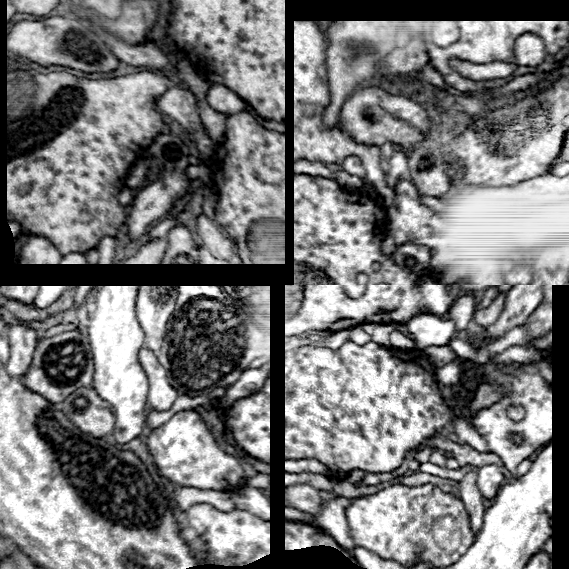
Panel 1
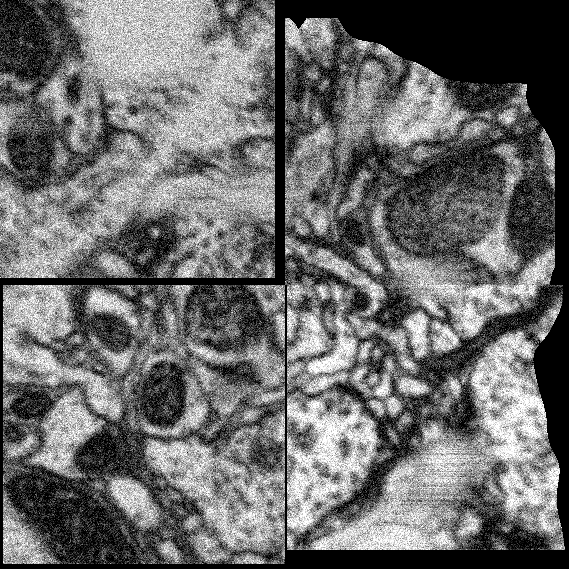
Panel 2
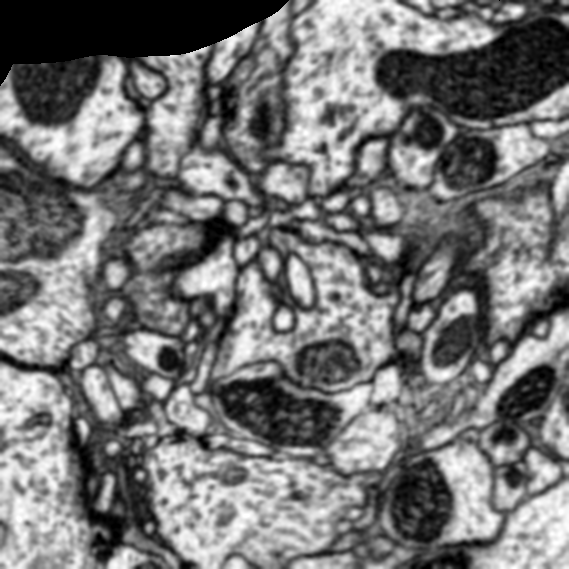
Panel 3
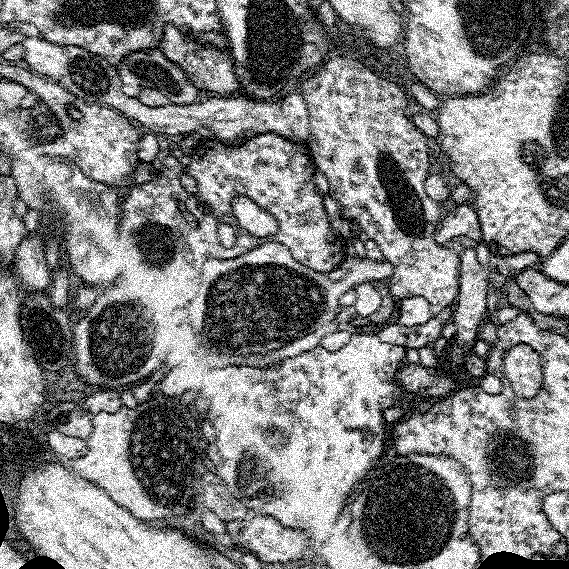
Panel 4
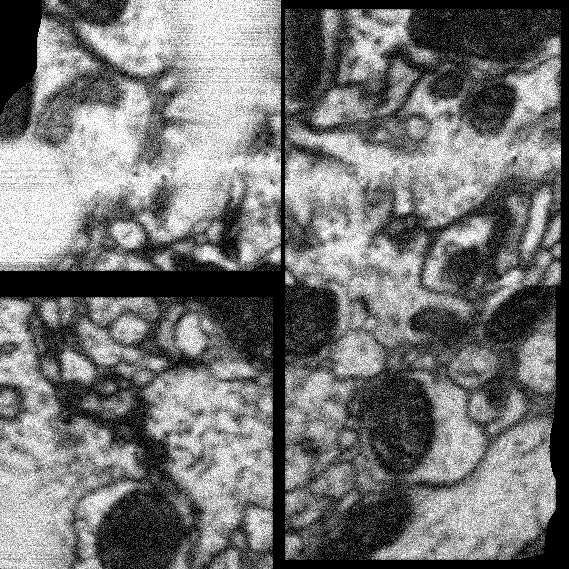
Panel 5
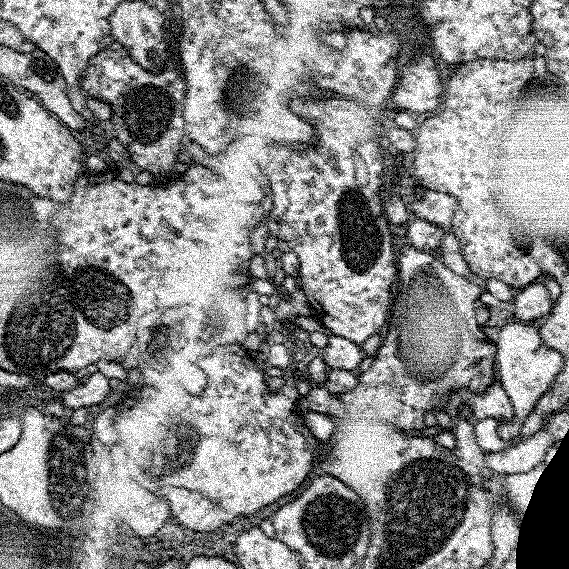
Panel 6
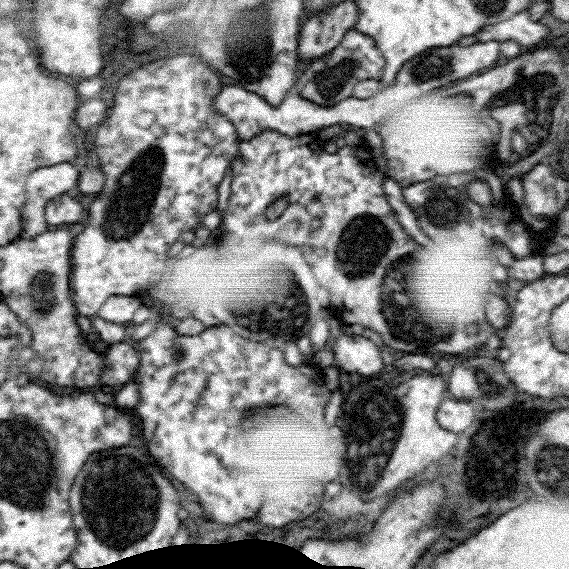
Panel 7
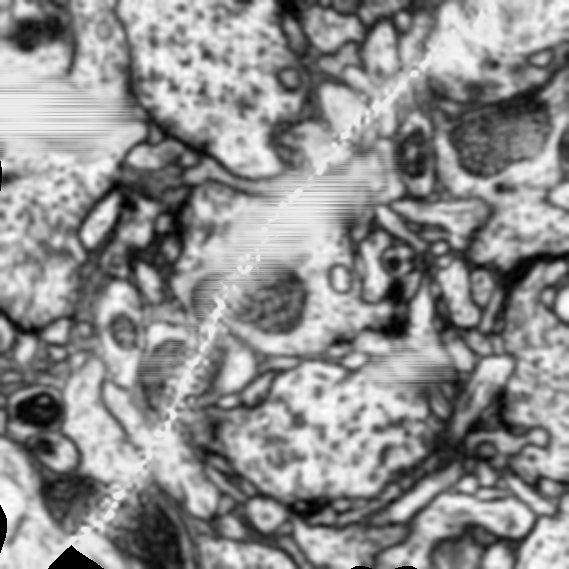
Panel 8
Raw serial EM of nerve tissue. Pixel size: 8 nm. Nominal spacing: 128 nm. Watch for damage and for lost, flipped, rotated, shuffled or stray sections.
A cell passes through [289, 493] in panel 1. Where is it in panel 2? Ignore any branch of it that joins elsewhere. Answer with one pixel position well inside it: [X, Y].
[205, 547]

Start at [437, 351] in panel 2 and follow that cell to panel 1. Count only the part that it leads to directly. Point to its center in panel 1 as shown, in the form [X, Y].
[514, 277]

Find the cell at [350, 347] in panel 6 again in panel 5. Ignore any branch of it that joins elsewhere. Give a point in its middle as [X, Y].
[128, 331]

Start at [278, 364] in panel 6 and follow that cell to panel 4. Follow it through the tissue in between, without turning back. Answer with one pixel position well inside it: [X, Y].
[333, 343]

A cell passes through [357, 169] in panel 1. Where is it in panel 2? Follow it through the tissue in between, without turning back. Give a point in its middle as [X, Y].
[301, 226]

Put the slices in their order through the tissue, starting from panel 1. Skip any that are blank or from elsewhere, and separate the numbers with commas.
1, 8, 2, 3, 5, 4, 7, 6

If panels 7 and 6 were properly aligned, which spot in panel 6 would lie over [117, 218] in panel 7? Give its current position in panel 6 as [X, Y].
[363, 242]

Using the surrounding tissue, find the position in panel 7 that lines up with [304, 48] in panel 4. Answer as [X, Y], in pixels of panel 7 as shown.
[223, 44]

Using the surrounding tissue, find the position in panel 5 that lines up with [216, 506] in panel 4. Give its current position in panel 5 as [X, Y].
[353, 483]

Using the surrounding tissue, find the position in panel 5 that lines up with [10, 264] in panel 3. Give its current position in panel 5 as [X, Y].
[65, 147]

